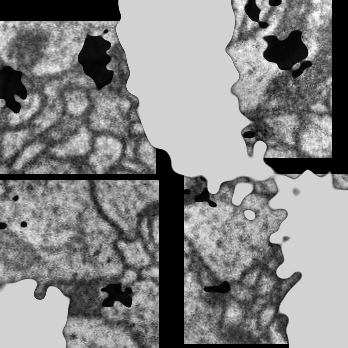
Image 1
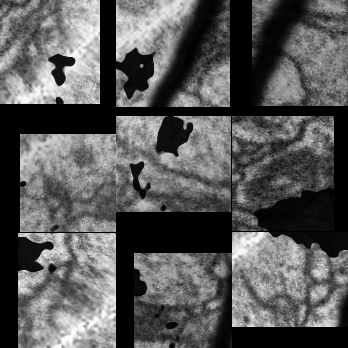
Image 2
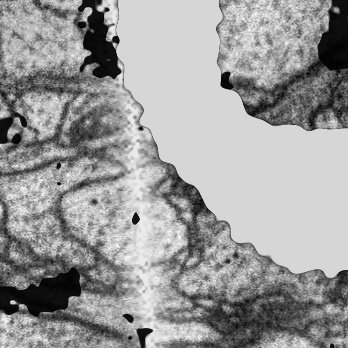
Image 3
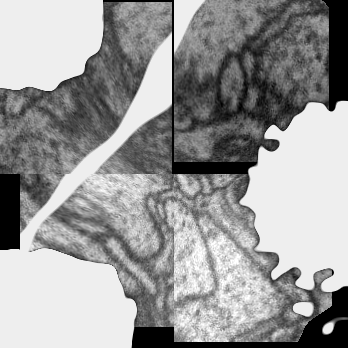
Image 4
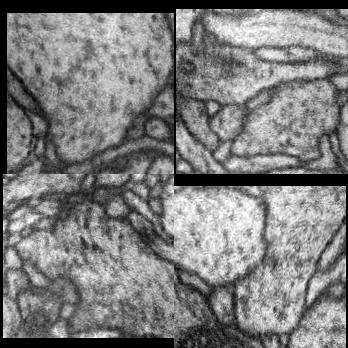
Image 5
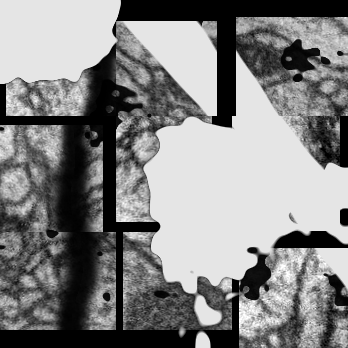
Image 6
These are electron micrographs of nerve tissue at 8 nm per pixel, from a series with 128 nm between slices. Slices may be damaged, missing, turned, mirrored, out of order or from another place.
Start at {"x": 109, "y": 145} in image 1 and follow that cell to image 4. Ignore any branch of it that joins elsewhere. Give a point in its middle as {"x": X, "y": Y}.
{"x": 232, "y": 91}

